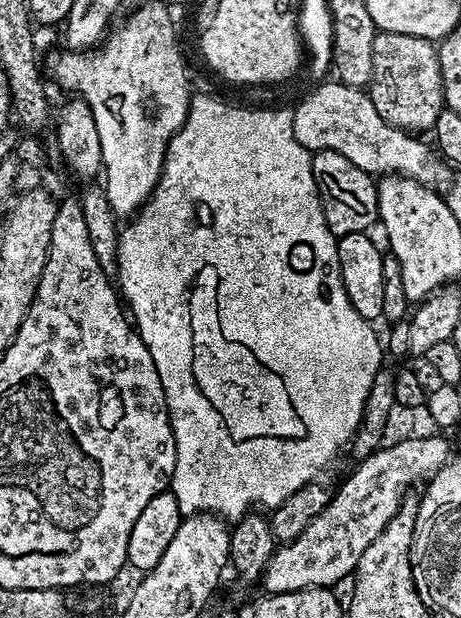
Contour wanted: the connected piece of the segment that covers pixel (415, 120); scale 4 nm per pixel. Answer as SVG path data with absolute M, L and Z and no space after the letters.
M378 31L371 54L367 95L379 118L383 118L392 128L400 128L410 134L428 133L443 111L445 103L434 41L411 34Z

